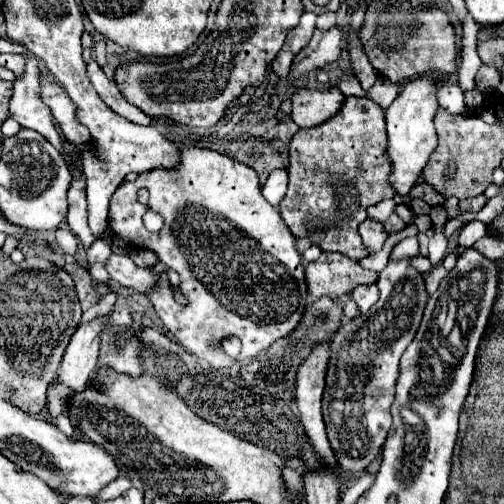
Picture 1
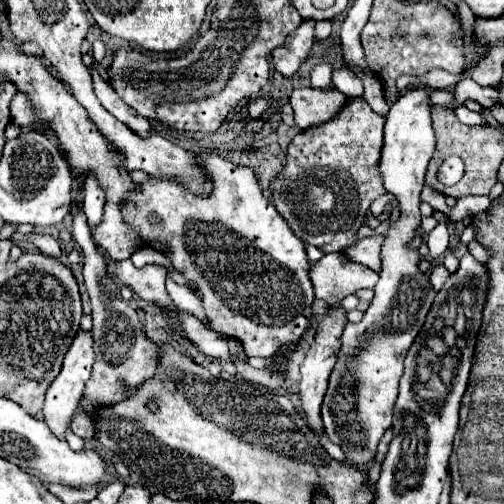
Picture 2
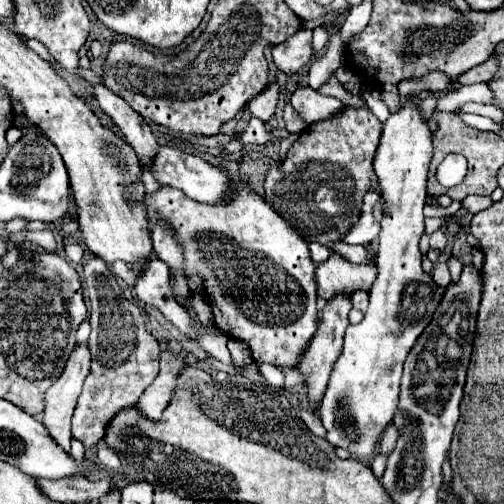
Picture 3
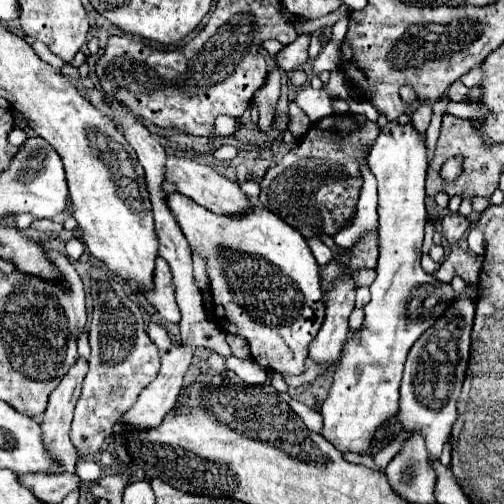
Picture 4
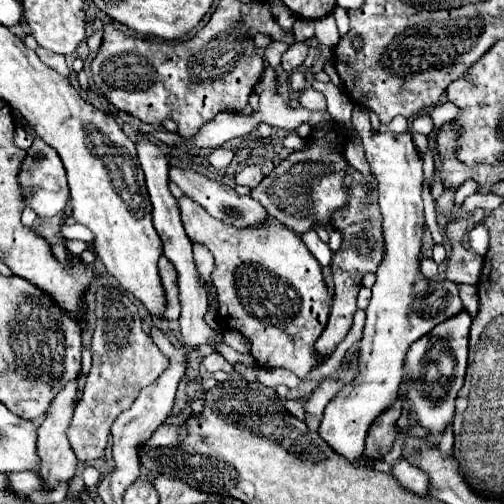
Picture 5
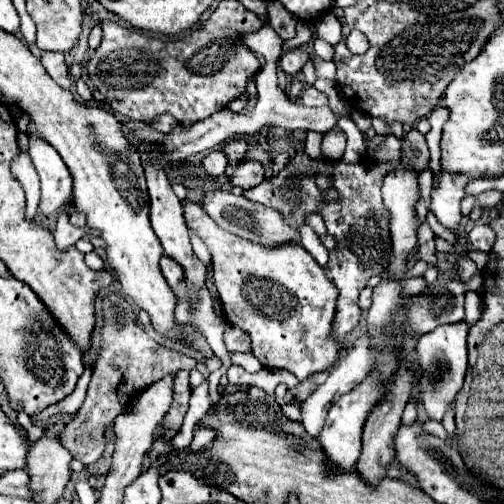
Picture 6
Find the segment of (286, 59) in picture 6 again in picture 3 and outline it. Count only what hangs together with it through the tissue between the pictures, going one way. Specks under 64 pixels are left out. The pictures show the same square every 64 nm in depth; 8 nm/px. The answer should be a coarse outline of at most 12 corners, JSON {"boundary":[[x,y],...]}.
{"boundary":[[312,30],[272,48],[274,64],[296,74],[312,58]]}

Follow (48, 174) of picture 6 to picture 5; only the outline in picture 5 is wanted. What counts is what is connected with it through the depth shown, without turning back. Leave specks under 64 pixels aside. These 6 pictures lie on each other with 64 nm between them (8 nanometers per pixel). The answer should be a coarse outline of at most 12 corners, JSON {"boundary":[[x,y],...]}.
{"boundary":[[36,138],[18,170],[24,204],[52,218],[68,202],[60,156]]}

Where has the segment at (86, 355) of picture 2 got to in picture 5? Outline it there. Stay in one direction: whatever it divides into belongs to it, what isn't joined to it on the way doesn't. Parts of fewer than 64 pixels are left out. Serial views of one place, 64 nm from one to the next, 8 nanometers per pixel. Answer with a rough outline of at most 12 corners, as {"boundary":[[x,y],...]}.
{"boundary":[[78,372],[50,402],[38,426],[38,472],[56,484],[70,480],[78,458],[68,430]]}

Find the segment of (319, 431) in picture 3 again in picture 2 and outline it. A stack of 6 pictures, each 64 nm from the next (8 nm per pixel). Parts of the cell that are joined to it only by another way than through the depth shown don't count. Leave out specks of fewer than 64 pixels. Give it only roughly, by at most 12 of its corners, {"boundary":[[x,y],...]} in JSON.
{"boundary":[[326,434],[322,436],[322,444],[326,452],[344,462],[345,454],[342,448],[332,444]]}

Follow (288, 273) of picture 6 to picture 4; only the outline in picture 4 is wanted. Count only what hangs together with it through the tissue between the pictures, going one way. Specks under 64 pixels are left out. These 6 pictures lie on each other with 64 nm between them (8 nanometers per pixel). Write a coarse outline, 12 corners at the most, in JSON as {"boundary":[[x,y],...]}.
{"boundary":[[166,206],[206,260],[214,318],[302,374],[324,320],[304,236],[260,206]]}

